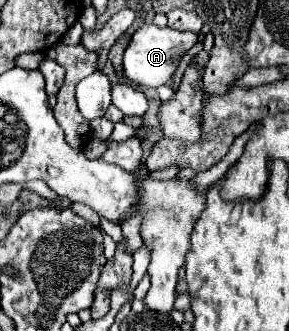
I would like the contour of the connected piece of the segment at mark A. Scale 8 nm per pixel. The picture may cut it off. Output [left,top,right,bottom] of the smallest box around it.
[123,25,197,89]

